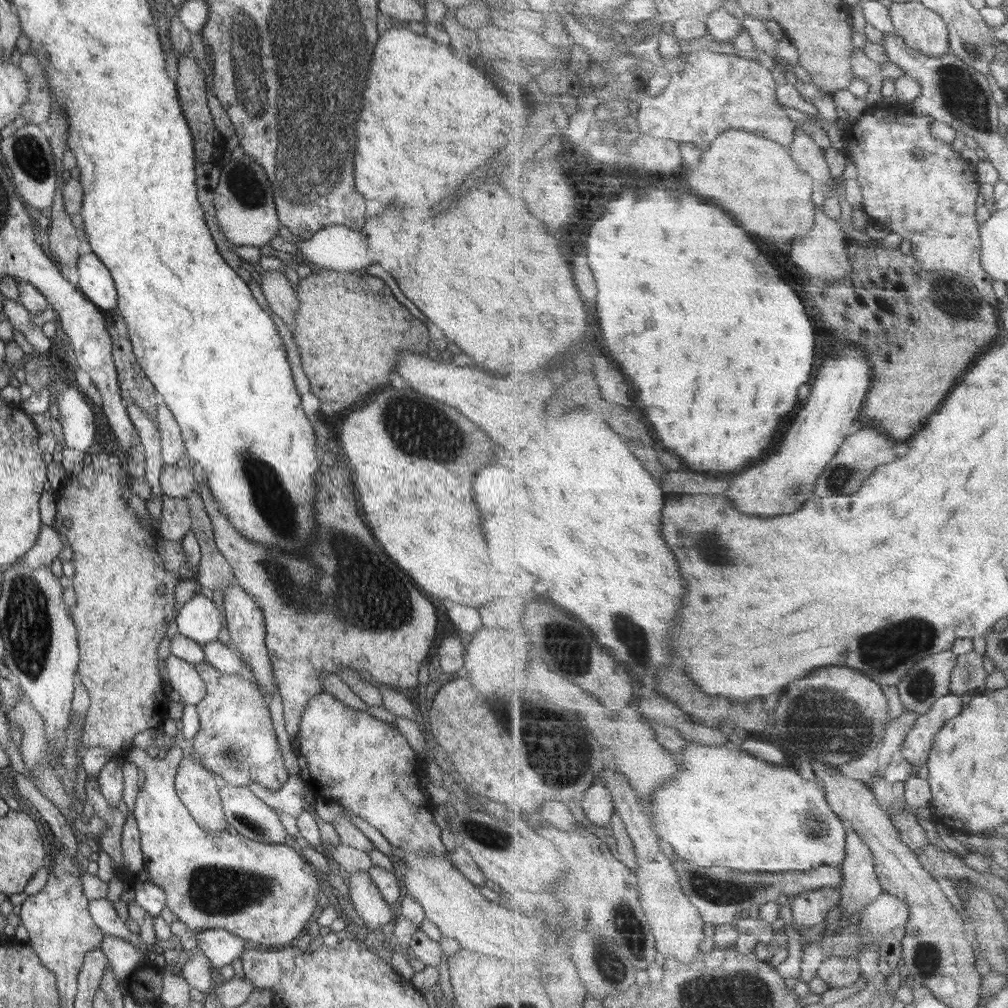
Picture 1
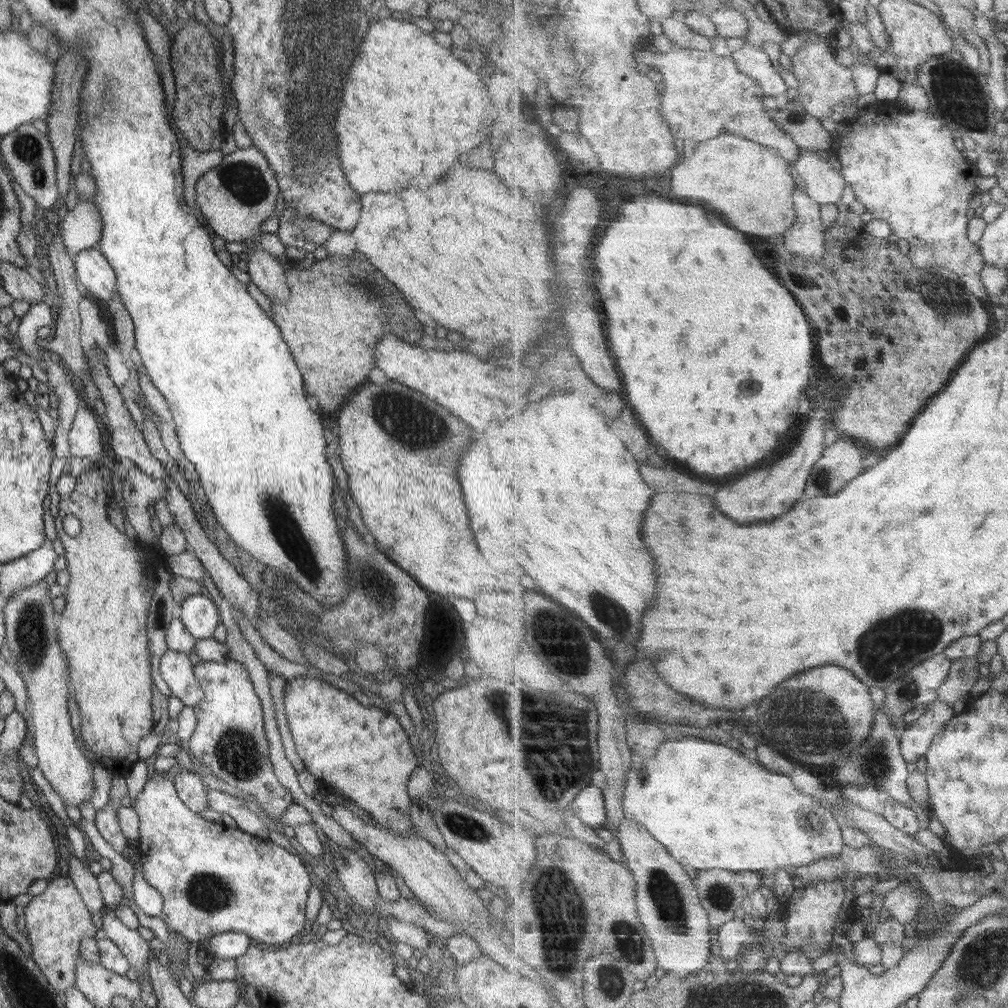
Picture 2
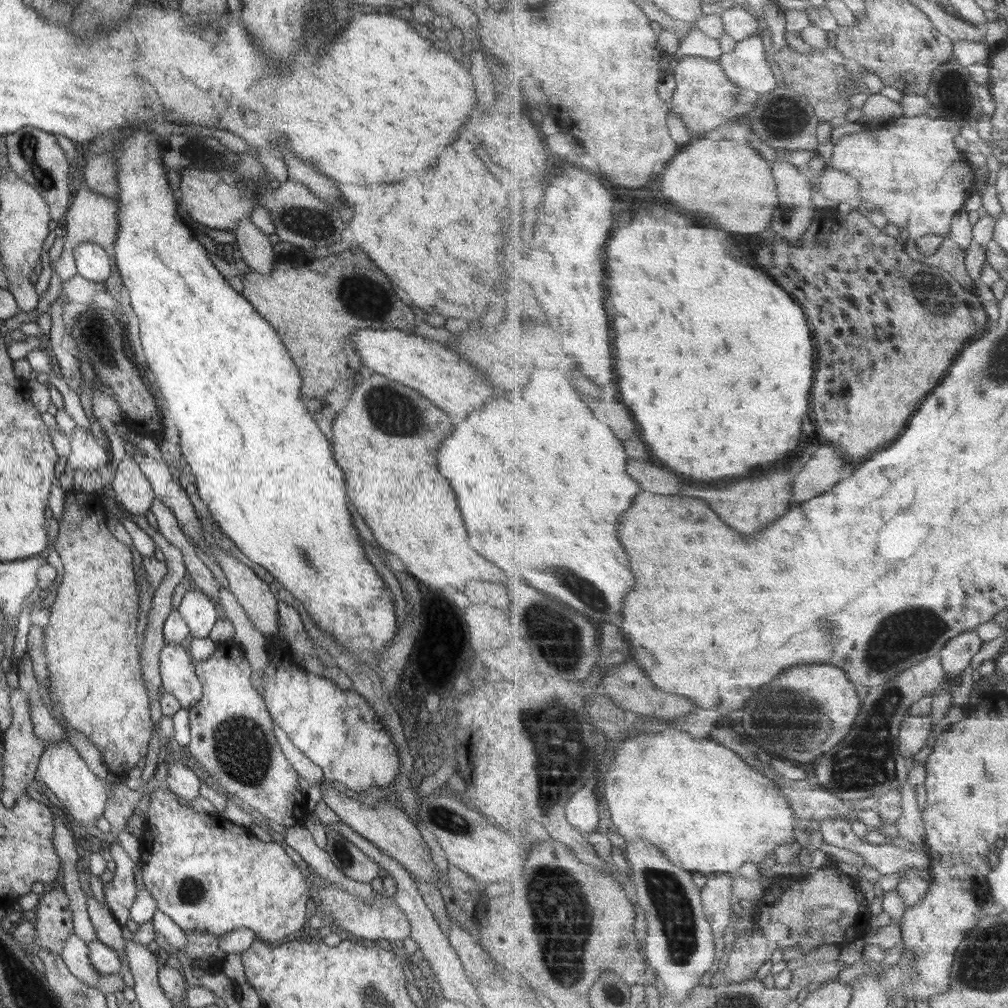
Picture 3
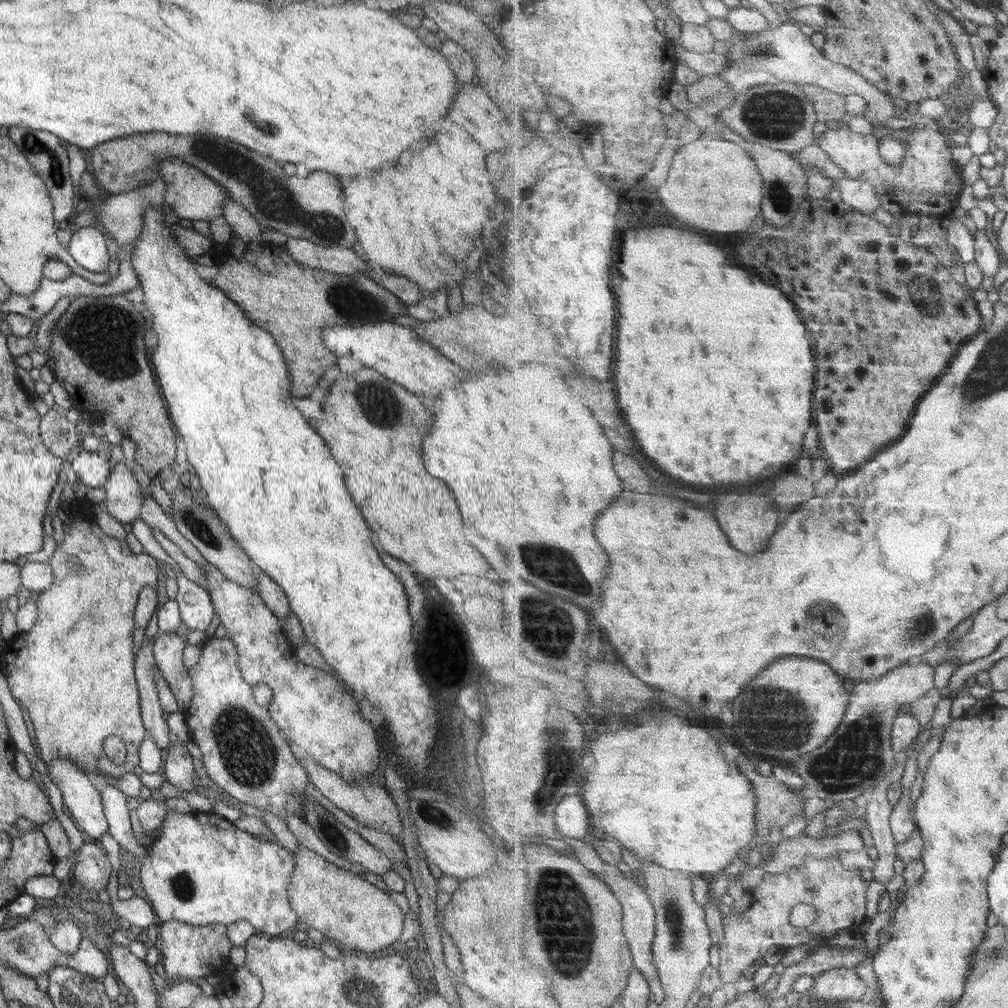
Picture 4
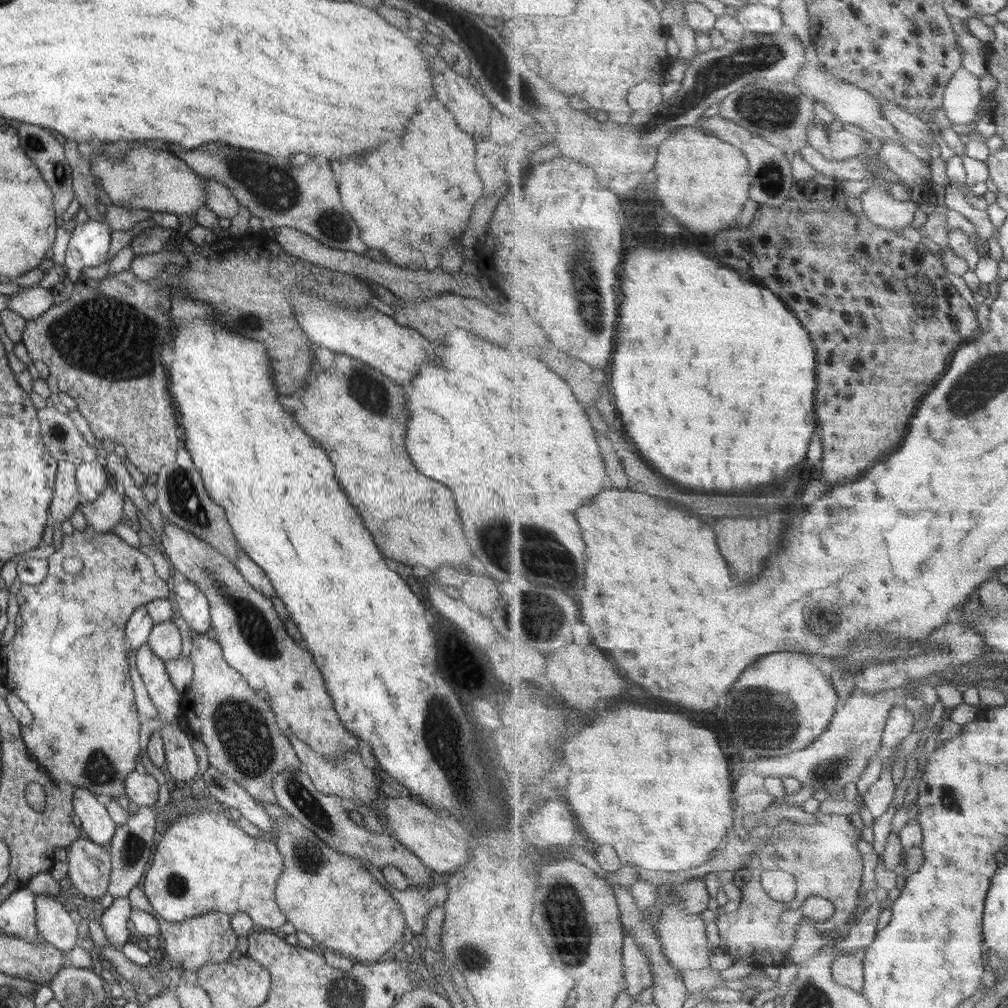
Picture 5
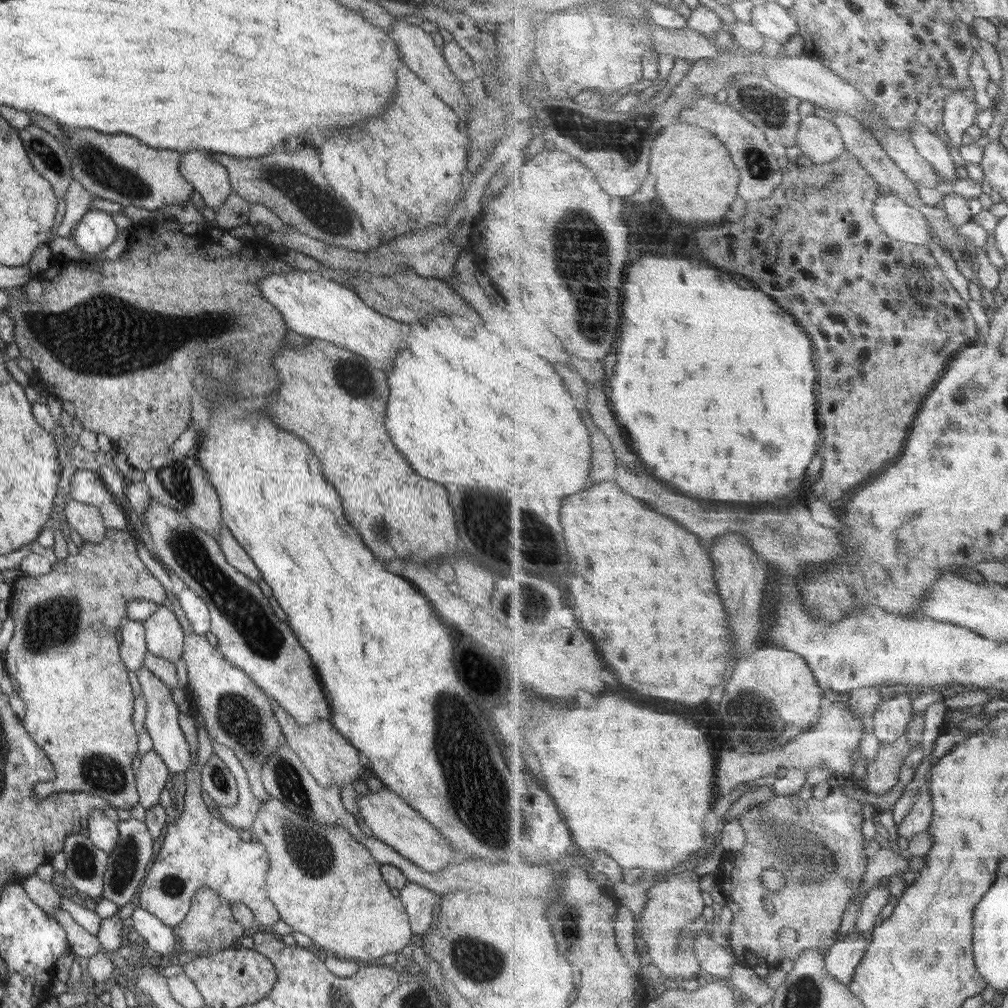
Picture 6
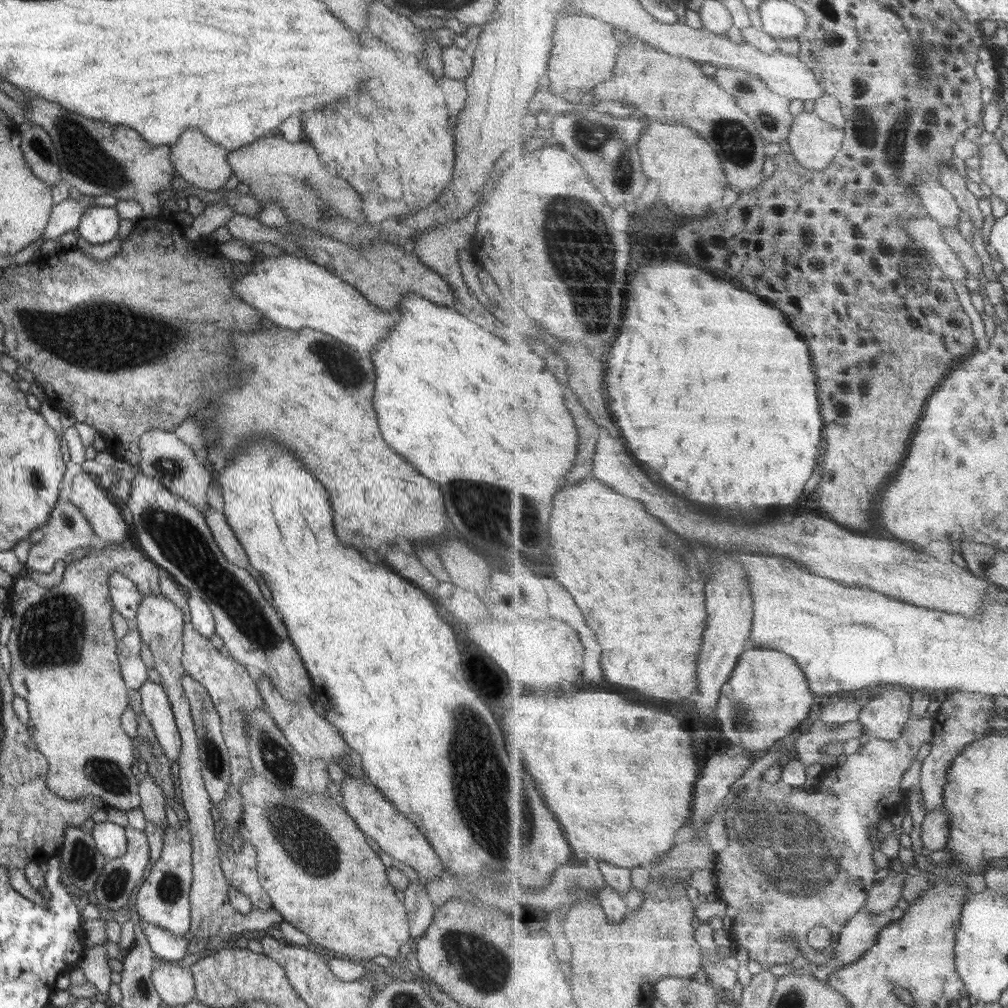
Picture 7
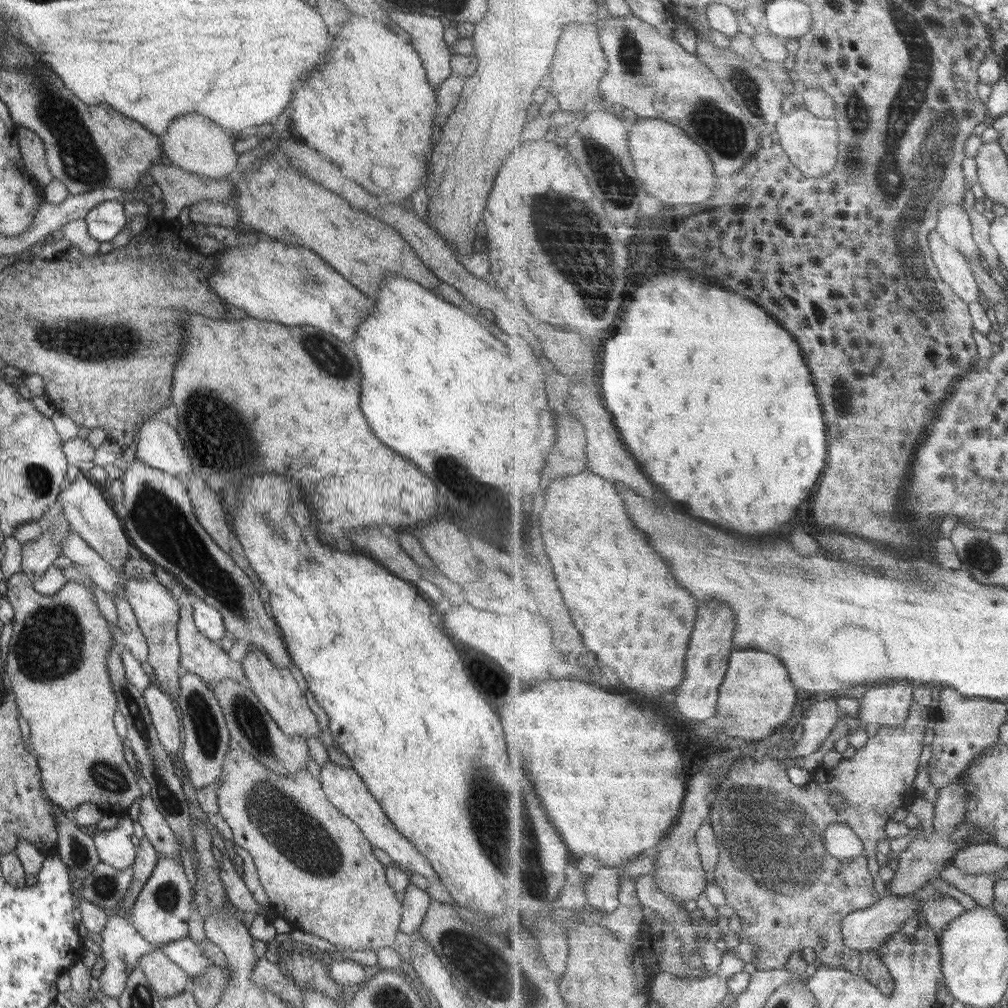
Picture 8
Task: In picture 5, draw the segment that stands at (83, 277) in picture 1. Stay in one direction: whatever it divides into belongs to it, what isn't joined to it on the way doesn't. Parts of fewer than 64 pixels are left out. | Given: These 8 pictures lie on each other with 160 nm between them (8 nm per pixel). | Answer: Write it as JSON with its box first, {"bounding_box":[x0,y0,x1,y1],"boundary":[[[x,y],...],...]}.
{"bounding_box":[65,220,111,283],"boundary":[[[88,220],[76,224],[65,251],[65,278],[72,283],[81,277],[81,268],[93,268],[107,260],[111,230],[106,223]]]}

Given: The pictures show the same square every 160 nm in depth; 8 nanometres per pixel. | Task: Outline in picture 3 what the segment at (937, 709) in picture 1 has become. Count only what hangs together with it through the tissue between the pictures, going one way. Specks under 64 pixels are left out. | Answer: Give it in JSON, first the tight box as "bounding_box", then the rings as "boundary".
{"bounding_box":[900,716,933,759],"boundary":[[[906,716],[900,729],[900,753],[907,759],[913,758],[932,742],[933,720],[931,716]]]}

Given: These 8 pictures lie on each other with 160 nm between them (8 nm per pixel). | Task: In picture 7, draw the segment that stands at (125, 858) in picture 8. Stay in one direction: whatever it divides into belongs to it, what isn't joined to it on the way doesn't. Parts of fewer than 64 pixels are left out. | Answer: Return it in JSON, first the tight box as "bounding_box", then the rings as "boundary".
{"bounding_box":[89,821,126,860],"boundary":[[[109,821],[97,822],[89,832],[105,860],[123,856],[126,849],[124,828]]]}

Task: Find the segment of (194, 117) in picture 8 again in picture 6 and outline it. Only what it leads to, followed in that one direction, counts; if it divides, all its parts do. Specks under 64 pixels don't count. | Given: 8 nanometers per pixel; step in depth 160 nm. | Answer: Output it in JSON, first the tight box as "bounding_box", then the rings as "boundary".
{"bounding_box":[180,150,230,210],"boundary":[[[188,150],[180,155],[180,176],[194,188],[203,199],[204,206],[213,210],[219,208],[229,196],[230,184],[225,168],[215,163],[209,151]]]}

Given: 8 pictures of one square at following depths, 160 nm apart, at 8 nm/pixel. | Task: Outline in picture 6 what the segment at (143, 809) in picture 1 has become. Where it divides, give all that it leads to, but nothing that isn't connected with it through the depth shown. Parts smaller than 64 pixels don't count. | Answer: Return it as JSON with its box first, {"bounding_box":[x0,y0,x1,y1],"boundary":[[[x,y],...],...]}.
{"bounding_box":[137,726,280,928],"boundary":[[[198,726],[196,730],[194,765],[184,772],[184,807],[179,818],[169,822],[165,828],[163,844],[151,869],[143,877],[137,902],[161,924],[173,928],[185,916],[196,892],[206,886],[217,890],[220,898],[229,906],[235,902],[244,904],[252,912],[255,924],[259,927],[273,926],[280,918],[268,899],[265,886],[264,876],[269,869],[267,851],[257,840],[241,841],[239,830],[215,818],[207,810],[200,787],[200,770],[214,752],[204,728]]]}

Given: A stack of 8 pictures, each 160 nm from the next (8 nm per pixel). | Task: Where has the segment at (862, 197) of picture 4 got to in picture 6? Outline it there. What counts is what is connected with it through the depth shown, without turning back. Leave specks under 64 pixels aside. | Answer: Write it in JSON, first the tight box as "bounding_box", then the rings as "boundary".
{"bounding_box":[874,194,933,247],"boundary":[[[897,194],[877,198],[874,215],[888,236],[900,244],[926,247],[933,241],[927,218]]]}

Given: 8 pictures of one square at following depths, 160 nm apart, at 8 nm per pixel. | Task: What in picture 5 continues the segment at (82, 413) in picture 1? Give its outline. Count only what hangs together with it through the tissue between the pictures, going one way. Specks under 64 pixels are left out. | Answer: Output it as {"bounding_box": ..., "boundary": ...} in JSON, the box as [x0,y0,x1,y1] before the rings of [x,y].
{"bounding_box":[75,460,108,502],"boundary":[[[95,460],[78,464],[75,480],[82,502],[95,500],[108,482],[105,470]]]}

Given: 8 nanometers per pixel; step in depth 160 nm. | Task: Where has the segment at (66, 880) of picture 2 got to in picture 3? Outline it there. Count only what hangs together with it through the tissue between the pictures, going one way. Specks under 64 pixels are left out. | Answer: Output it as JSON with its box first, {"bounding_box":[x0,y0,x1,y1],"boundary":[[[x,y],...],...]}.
{"bounding_box":[34,885,73,954],"boundary":[[[61,885],[42,894],[34,906],[34,944],[60,954],[64,940],[73,932],[70,900]]]}

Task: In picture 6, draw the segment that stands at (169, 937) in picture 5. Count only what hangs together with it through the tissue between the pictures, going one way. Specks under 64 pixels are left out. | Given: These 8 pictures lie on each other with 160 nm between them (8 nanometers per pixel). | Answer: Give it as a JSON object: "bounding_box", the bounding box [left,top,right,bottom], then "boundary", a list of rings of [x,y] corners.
{"bounding_box":[171,886,244,957],"boundary":[[[206,886],[196,892],[181,922],[171,929],[174,941],[181,946],[182,952],[197,954],[199,957],[238,945],[239,939],[244,936],[244,928],[234,921],[229,905],[220,898],[217,890],[213,891]]]}

